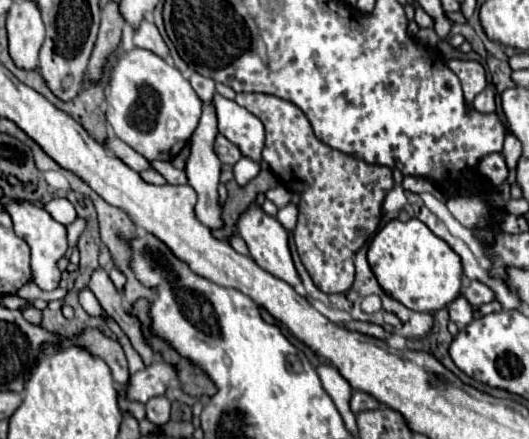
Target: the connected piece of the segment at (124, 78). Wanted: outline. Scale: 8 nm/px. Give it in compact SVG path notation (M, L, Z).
M135 47L127 57L117 59L117 65L111 69L111 75L109 75L107 93L109 93L105 99L107 123L111 125L113 133L121 141L125 141L137 153L141 153L147 161L155 161L155 159L171 161L185 147L185 143L189 141L201 117L201 101L193 91L193 87L189 85L189 81L175 67L171 67L161 57L145 49Z

